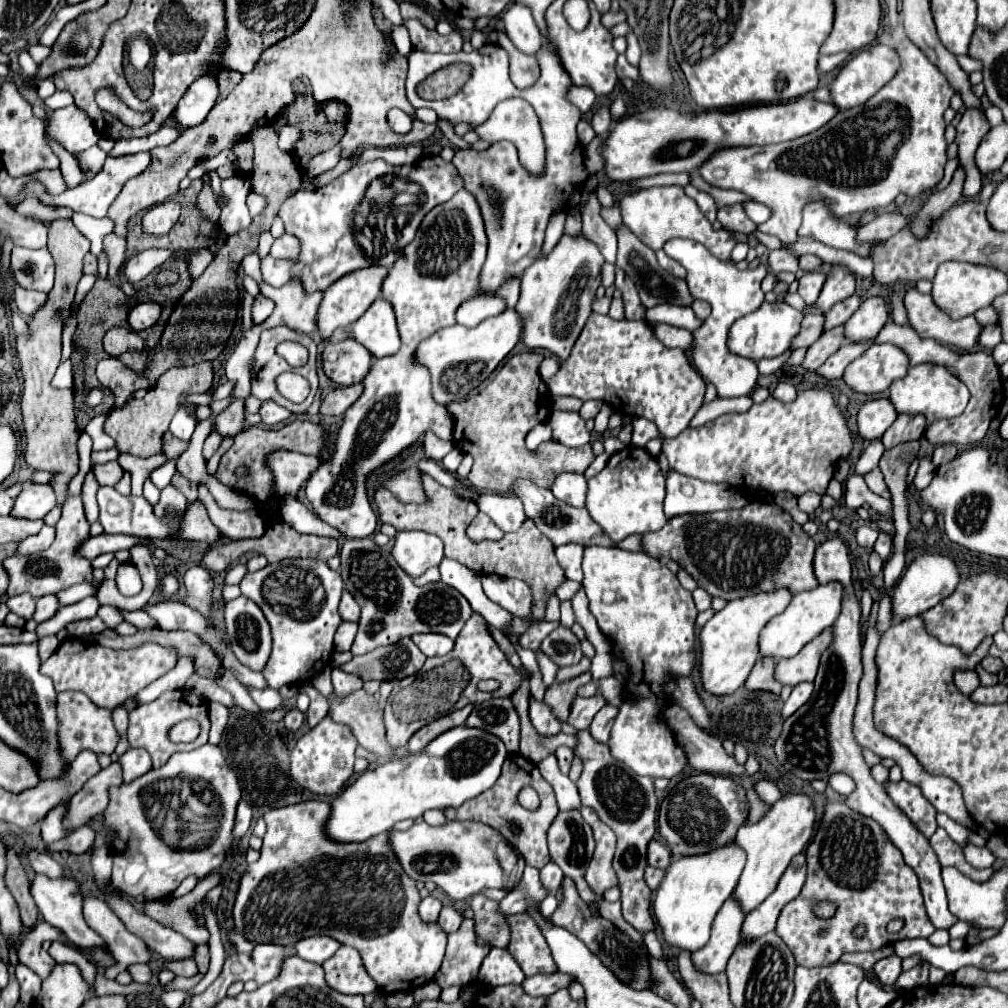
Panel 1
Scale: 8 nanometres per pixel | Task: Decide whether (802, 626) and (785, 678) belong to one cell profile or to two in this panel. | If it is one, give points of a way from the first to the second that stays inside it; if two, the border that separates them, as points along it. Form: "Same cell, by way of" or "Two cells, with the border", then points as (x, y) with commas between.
Two cells, with the border (778, 660), (793, 658), (795, 655), (798, 655), (809, 641), (817, 638), (817, 635), (820, 635), (825, 629), (832, 627)

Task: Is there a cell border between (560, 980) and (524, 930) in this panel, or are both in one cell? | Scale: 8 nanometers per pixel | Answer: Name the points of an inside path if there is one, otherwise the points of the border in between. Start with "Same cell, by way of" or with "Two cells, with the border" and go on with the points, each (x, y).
Two cells, with the border (526, 976), (533, 976), (538, 973), (551, 974), (557, 972), (558, 970)

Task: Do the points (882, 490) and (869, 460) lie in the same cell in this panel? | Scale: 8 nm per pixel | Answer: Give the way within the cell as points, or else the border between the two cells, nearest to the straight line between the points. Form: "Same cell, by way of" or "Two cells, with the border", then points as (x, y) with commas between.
Two cells, with the border (864, 478), (865, 475), (870, 474), (870, 472), (873, 471), (873, 469), (878, 468)

